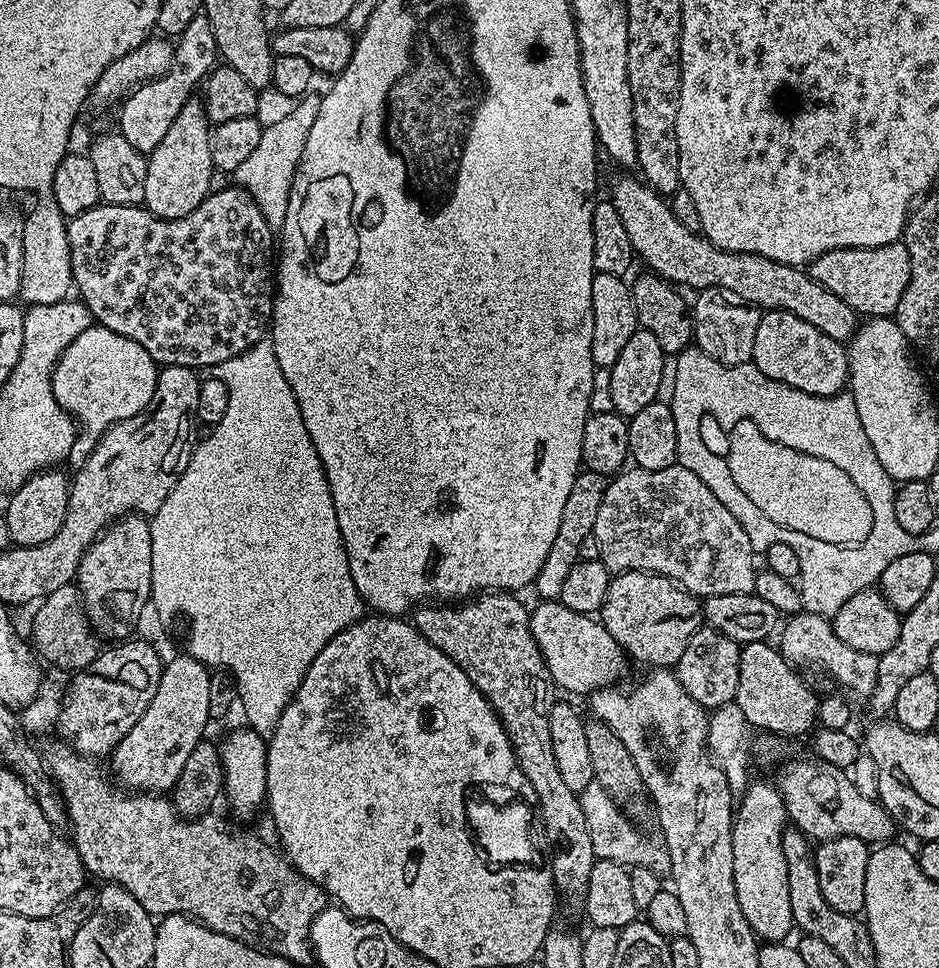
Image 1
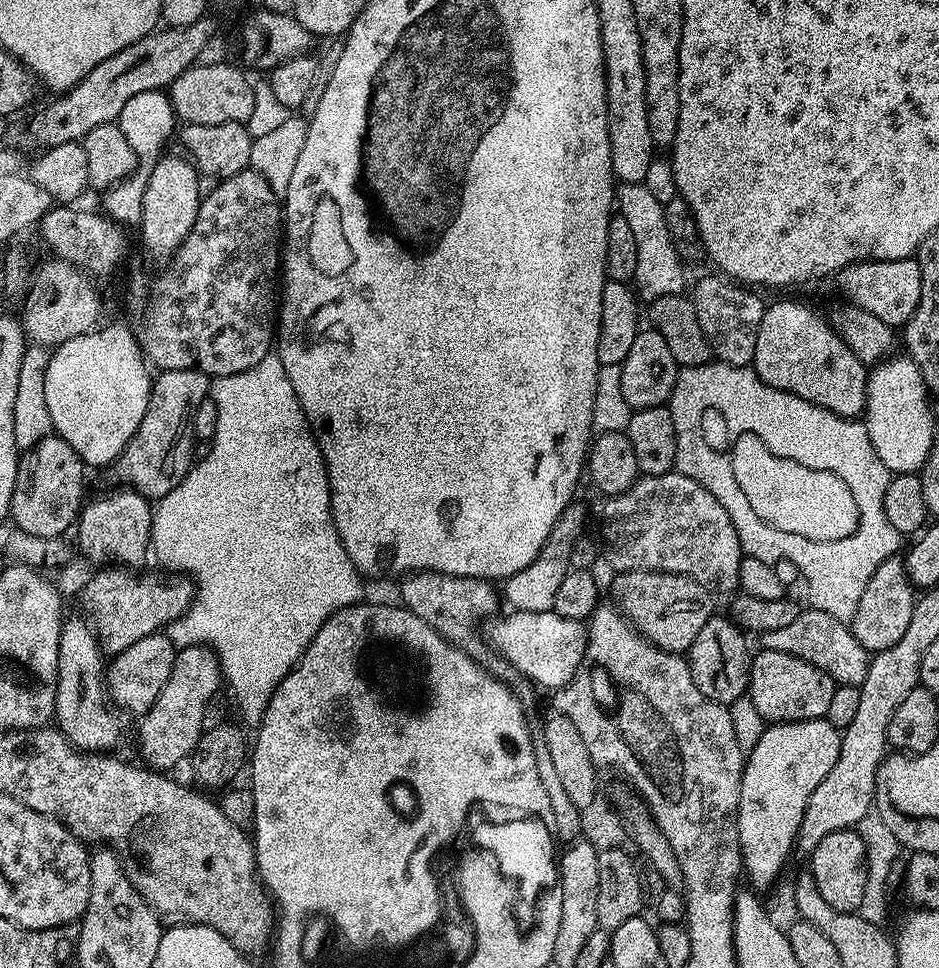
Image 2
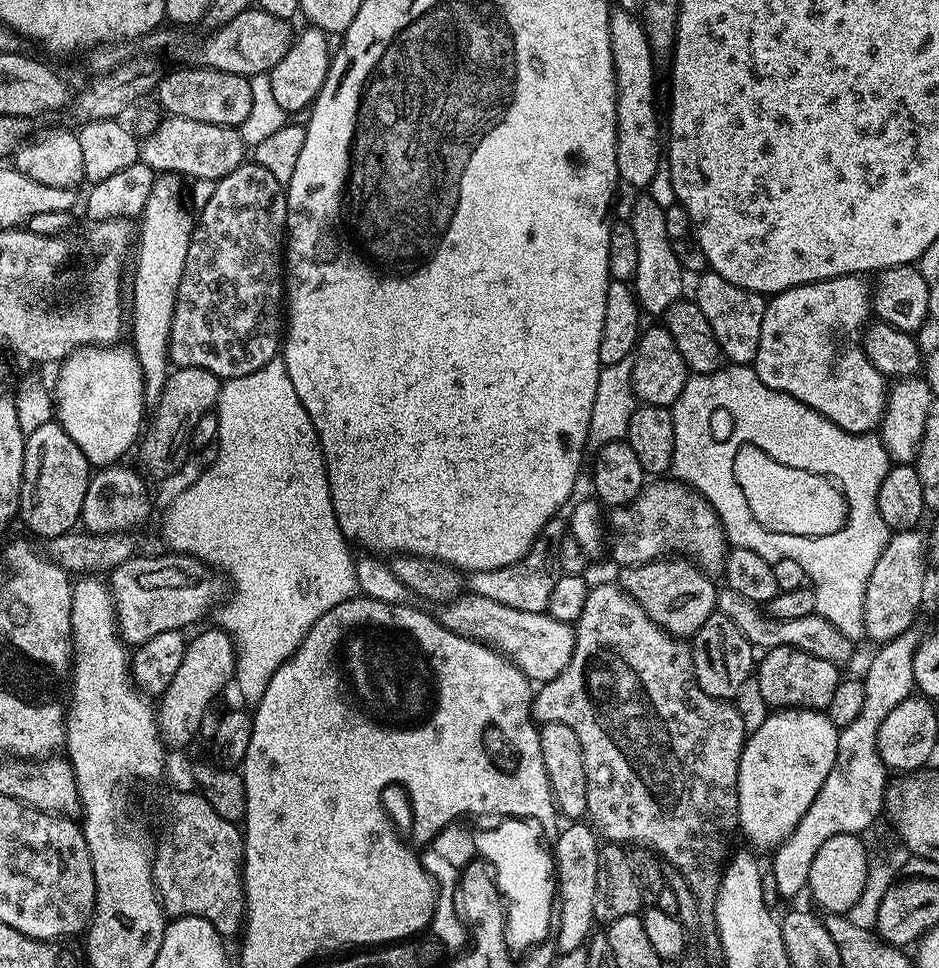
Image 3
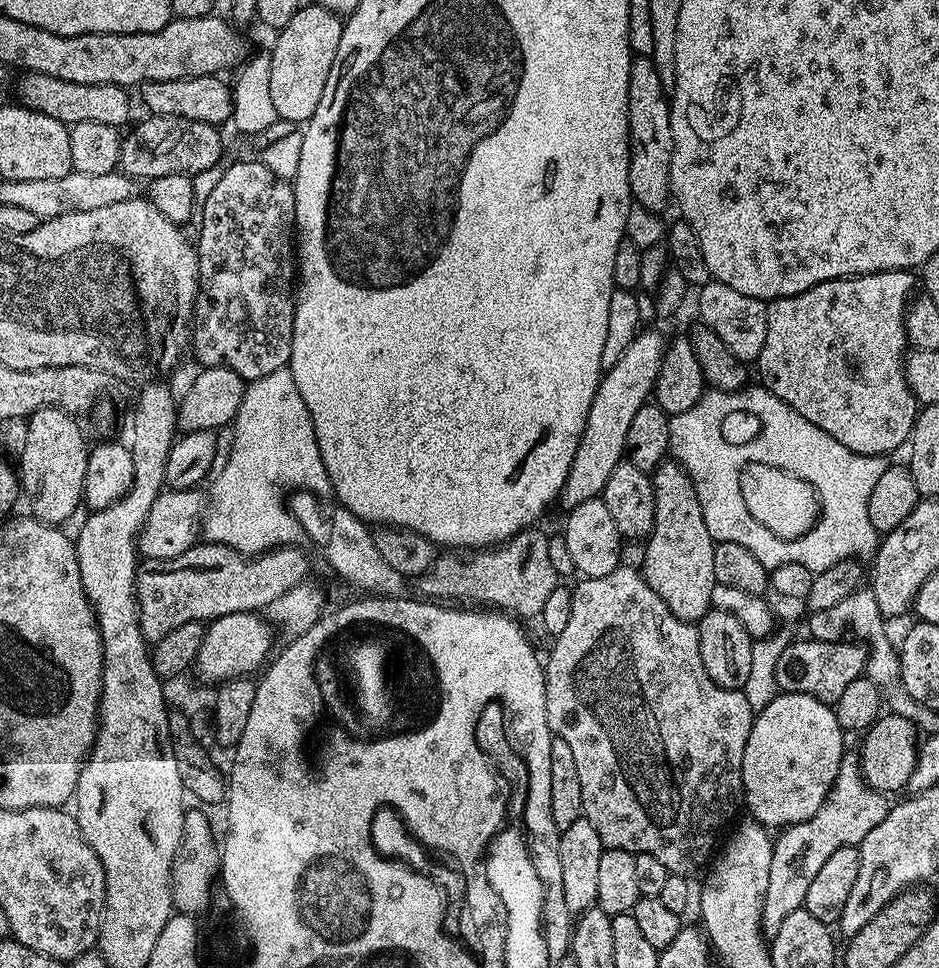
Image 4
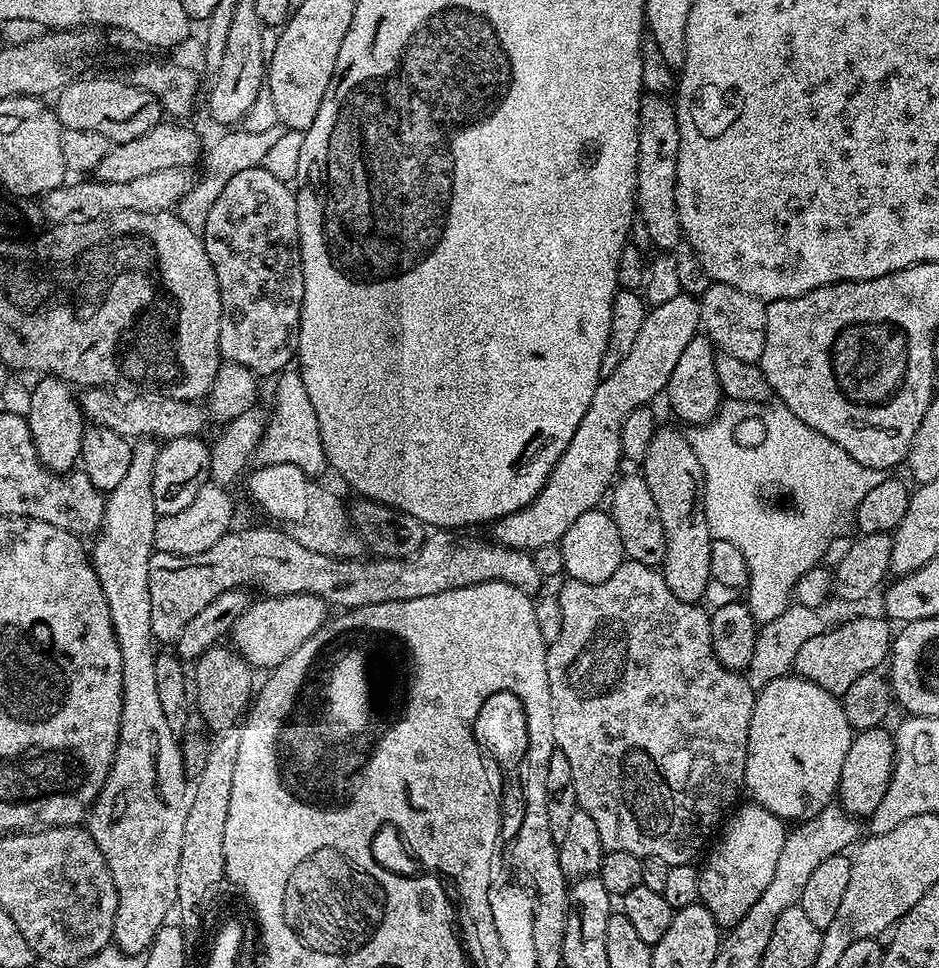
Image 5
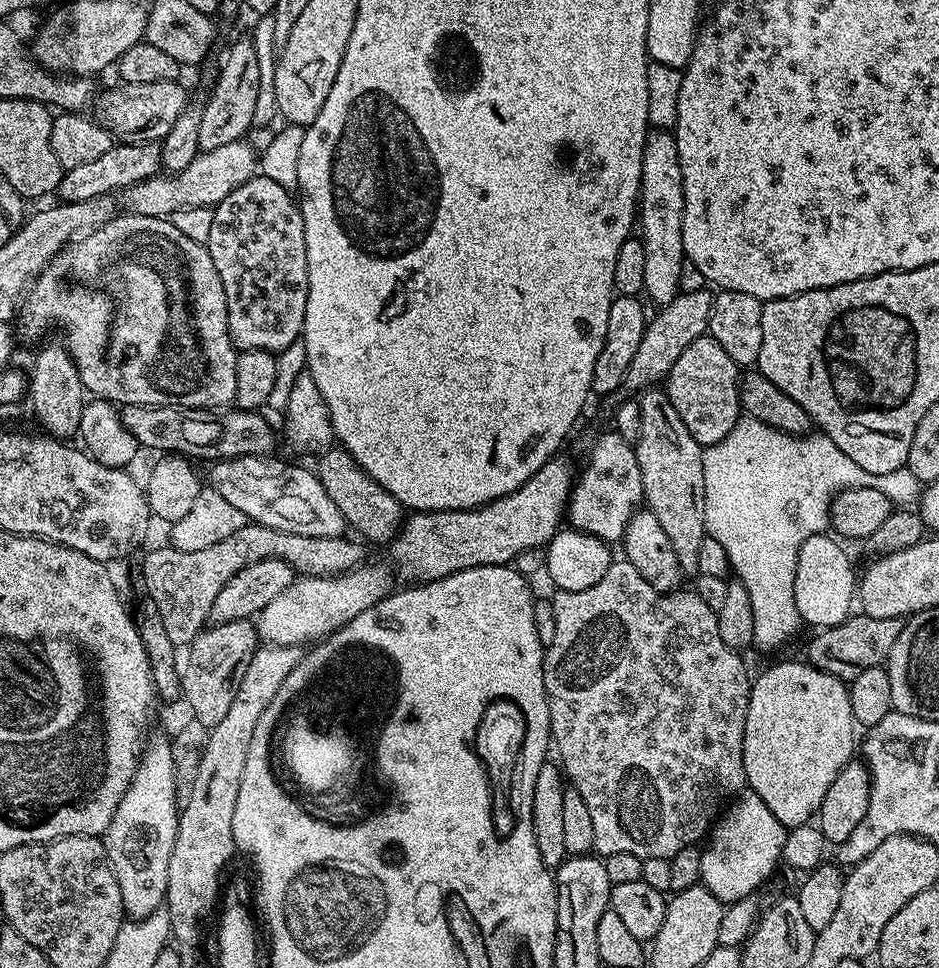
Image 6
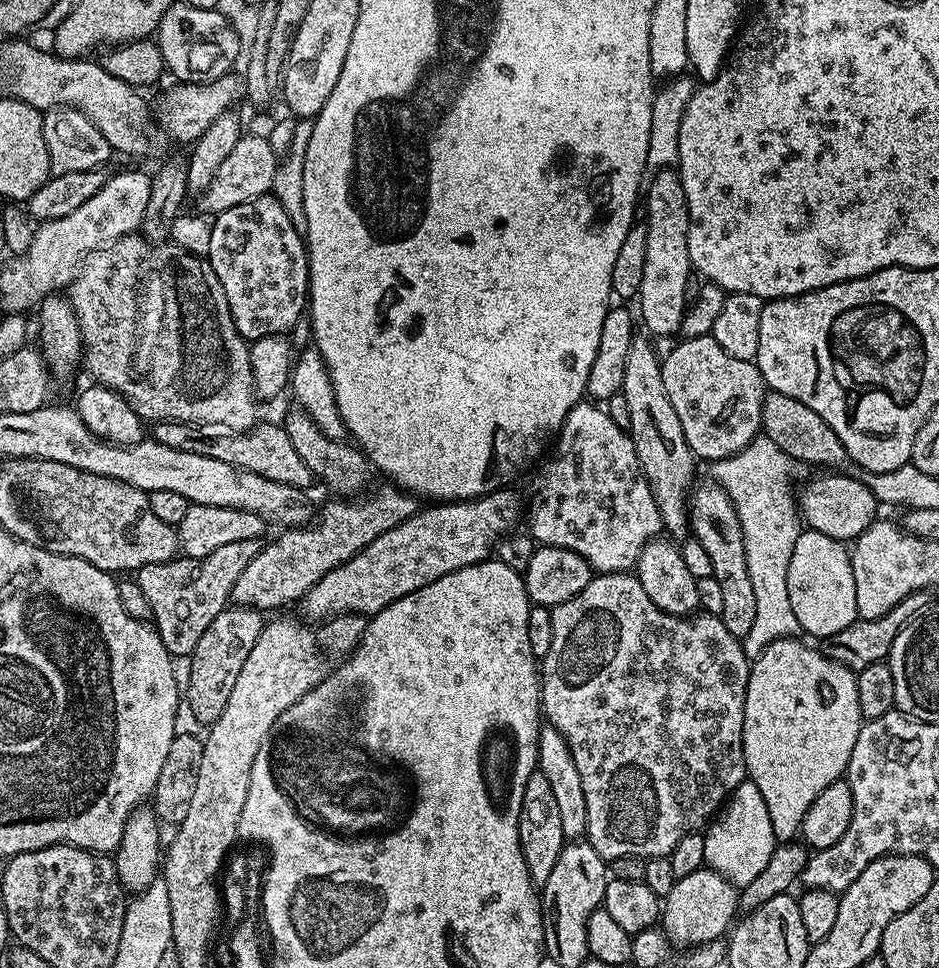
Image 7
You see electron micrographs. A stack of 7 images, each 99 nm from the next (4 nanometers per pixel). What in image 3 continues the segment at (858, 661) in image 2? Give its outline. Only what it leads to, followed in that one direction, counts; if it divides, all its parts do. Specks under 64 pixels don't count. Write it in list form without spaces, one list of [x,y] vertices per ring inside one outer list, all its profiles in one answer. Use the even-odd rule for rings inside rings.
[[[727,586],[717,591],[716,604],[717,611],[726,614],[754,648],[767,650],[792,645],[796,649],[805,650],[808,654],[814,654],[815,657],[833,661],[837,666],[848,661],[852,656],[853,641],[848,640],[840,631],[834,630],[834,626],[830,626],[816,613],[806,615],[805,618],[776,619],[766,613],[761,605],[751,602],[750,598],[743,597],[742,594],[736,590],[730,590]]]

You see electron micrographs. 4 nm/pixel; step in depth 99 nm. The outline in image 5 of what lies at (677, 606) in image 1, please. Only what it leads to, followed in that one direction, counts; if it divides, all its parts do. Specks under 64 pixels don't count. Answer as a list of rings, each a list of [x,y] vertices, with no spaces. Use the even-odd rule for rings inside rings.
[[[657,427],[654,438],[650,438],[650,450],[646,450],[642,461],[642,475],[646,486],[650,486],[650,494],[654,494],[654,502],[658,502],[658,515],[662,518],[662,530],[666,538],[666,558],[662,565],[666,586],[674,594],[674,598],[682,598],[682,602],[695,604],[703,601],[704,591],[710,574],[710,546],[713,539],[704,513],[704,494],[702,485],[704,475],[702,466],[698,466],[698,458],[690,446],[687,435],[676,428]]]

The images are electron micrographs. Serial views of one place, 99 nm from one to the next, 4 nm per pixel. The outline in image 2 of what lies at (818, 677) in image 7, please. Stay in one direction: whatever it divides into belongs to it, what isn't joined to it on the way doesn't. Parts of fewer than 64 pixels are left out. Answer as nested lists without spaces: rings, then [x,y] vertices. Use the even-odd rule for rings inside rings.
[[[827,718],[823,720],[799,720],[798,722],[786,722],[785,724],[768,724],[764,729],[762,738],[758,738],[755,746],[747,752],[742,782],[740,783],[740,801],[738,802],[738,838],[740,839],[742,872],[746,880],[753,884],[749,884],[753,889],[761,890],[760,888],[770,887],[779,878],[780,871],[783,870],[784,863],[787,862],[792,848],[794,852],[794,849],[797,847],[804,811],[808,809],[808,799],[810,794],[814,794],[814,790],[818,790],[818,782],[822,782],[822,778],[826,778],[826,774],[830,774],[830,770],[834,770],[834,762],[838,762],[841,735],[841,729],[834,727]]]

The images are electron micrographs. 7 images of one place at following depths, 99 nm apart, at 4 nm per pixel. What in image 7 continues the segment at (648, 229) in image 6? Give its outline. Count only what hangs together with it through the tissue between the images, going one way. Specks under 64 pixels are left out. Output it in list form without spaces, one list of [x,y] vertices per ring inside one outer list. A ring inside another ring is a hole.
[[[660,170],[653,176],[656,177],[653,178],[652,185],[651,180],[647,185],[646,267],[642,273],[642,286],[638,297],[639,319],[642,324],[644,319],[645,326],[649,328],[647,331],[653,337],[675,337],[686,311],[684,295],[688,292],[688,275],[693,275],[694,272],[688,249],[688,203],[686,190],[675,171]]]

